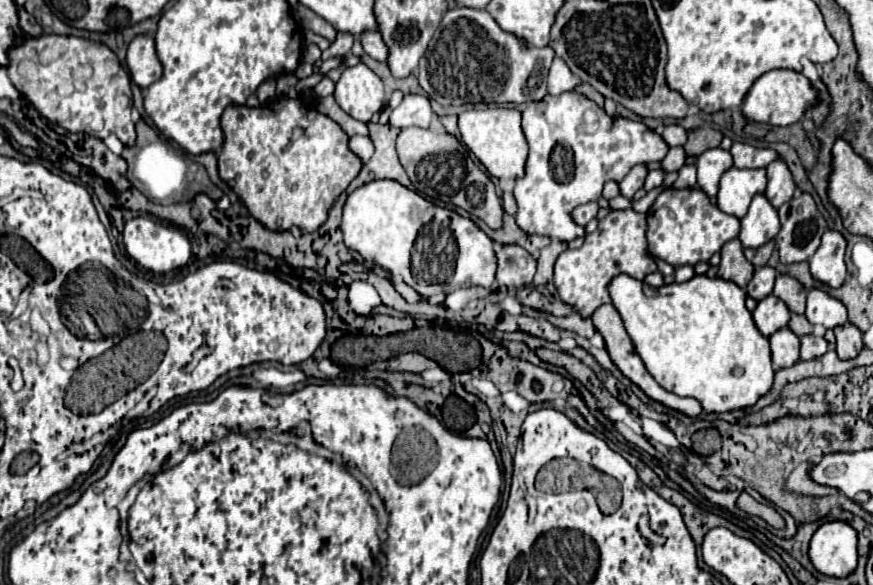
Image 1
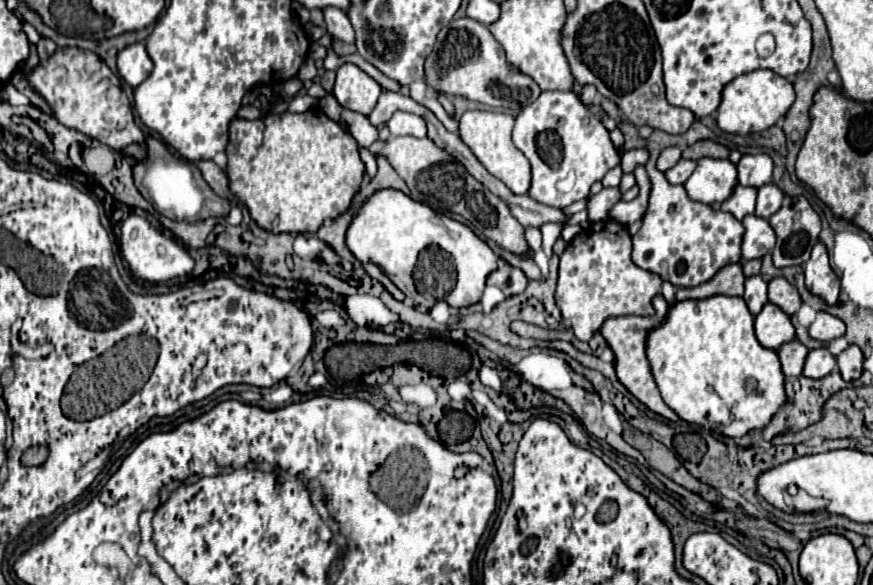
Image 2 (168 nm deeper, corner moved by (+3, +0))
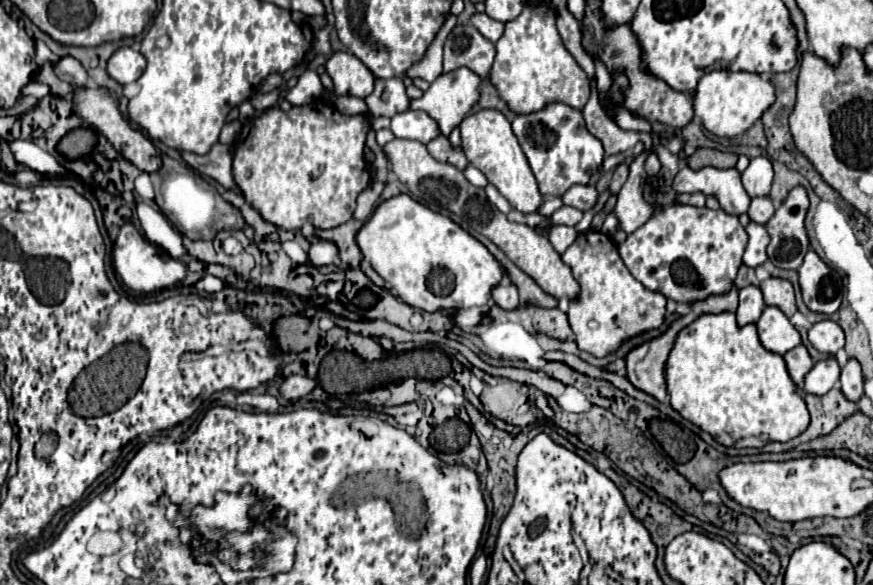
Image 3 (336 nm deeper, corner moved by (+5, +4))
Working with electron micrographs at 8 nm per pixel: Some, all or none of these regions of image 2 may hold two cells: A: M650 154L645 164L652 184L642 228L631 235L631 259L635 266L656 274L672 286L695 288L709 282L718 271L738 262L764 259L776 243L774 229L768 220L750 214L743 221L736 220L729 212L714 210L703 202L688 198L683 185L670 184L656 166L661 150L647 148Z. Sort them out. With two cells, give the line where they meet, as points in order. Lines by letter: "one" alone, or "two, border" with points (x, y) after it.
A: two, border (742, 221), (741, 224), (744, 230), (740, 251), (743, 260)

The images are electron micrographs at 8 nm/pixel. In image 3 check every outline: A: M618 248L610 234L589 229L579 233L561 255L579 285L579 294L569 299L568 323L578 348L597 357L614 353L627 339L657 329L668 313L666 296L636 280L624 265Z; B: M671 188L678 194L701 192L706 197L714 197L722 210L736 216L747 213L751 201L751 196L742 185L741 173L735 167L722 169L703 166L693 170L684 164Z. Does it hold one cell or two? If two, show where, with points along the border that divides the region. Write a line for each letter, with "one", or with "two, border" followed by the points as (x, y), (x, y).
A: one
B: one

